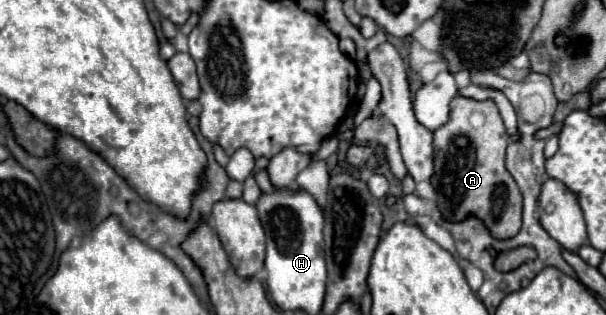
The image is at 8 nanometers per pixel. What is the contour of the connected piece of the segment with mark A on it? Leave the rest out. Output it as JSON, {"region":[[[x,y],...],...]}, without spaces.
{"region":[[[454,97],[450,105],[450,119],[434,131],[434,177],[432,187],[438,195],[438,207],[448,221],[460,221],[466,215],[476,215],[484,221],[488,231],[498,239],[514,237],[522,225],[522,197],[514,177],[506,169],[508,135],[500,111],[494,101],[476,101],[470,97]]]}

